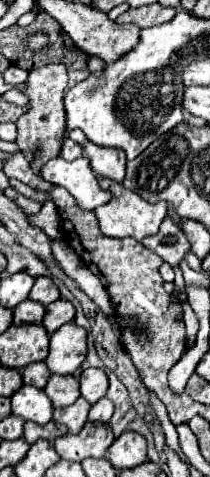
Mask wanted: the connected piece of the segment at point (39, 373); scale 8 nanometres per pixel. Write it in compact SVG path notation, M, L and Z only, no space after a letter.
M41 361L41 363L31 363L23 369L23 381L25 385L33 385L37 389L43 389L47 385L51 377L51 371L47 369L47 365Z

